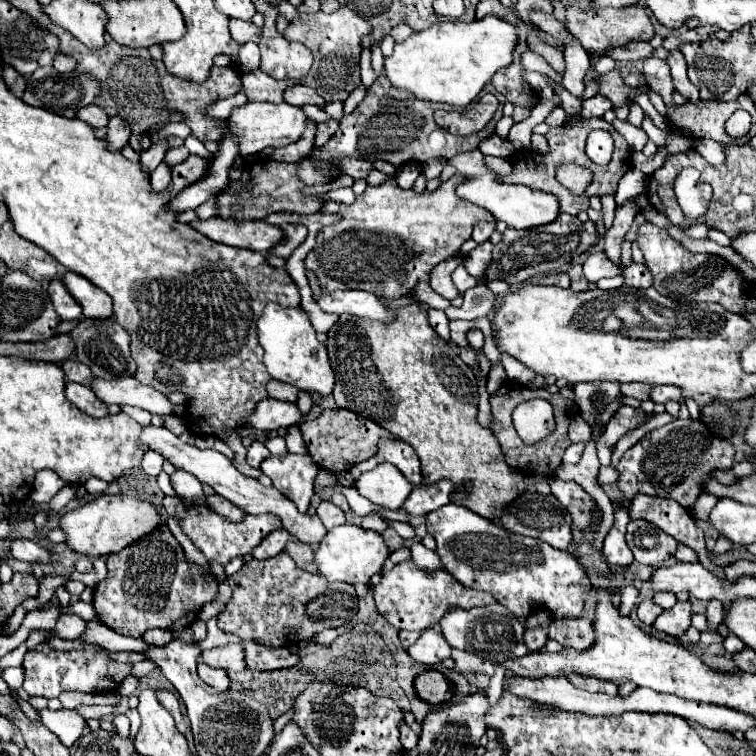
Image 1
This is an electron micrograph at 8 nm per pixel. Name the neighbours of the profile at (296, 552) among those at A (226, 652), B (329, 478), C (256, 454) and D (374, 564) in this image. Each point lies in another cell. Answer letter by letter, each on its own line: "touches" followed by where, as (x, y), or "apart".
A: apart
B: apart
C: apart
D: touches (313, 559)

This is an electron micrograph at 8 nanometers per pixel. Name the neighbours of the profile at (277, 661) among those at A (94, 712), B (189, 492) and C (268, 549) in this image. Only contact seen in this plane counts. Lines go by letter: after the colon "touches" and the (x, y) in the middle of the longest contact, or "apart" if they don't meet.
A: apart
B: apart
C: apart

